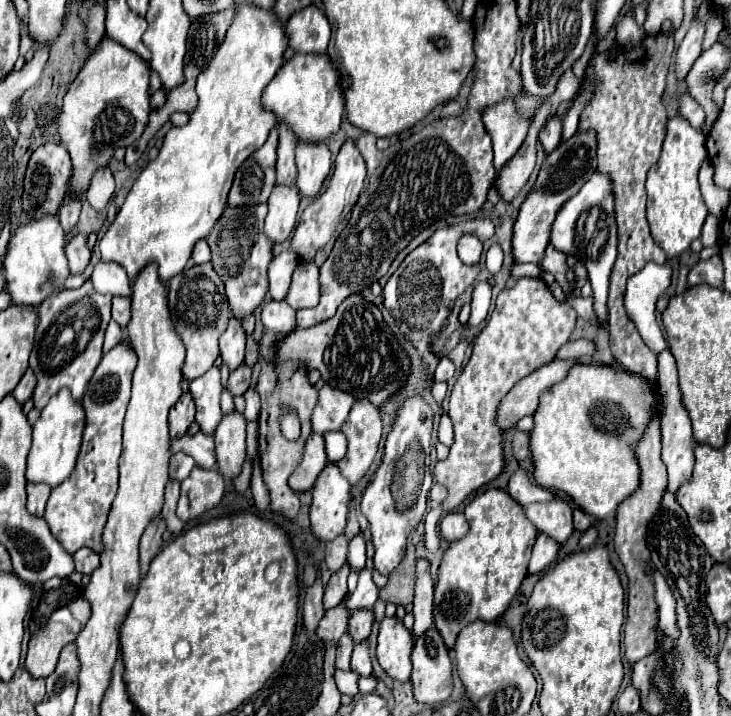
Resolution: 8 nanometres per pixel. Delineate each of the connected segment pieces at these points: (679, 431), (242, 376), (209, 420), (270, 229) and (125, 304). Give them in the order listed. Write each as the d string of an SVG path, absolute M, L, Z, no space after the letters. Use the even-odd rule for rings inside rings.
M666 349L658 355L658 379L664 395L664 415L662 415L662 461L668 469L668 491L676 493L684 483L688 483L692 467L694 467L694 447L696 441L692 437L692 427L686 409L682 407L680 389L678 389L678 377L676 377L676 365L672 353Z
M242 363L236 371L230 373L228 379L228 389L232 395L244 395L246 389L250 387L250 379L252 379L252 367L248 367L246 363Z
M210 367L202 377L190 381L190 395L196 403L196 423L200 425L202 433L212 435L222 411L220 411L220 393L222 393L222 383L220 383L220 369Z
M276 185L268 199L268 215L266 215L266 235L274 241L286 241L296 225L300 205L300 191L296 191L296 185L292 187L280 187Z
M114 297L112 299L112 319L126 329L126 323L130 321L130 299L128 297Z

